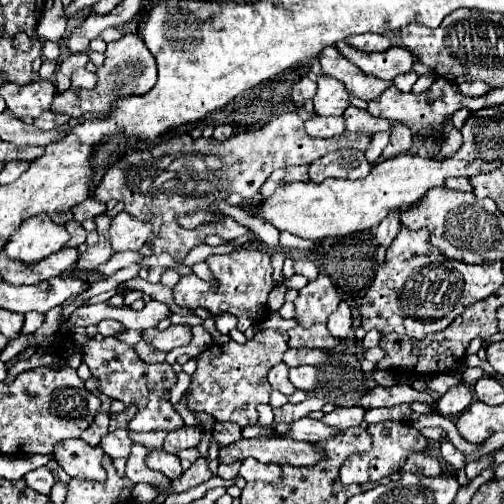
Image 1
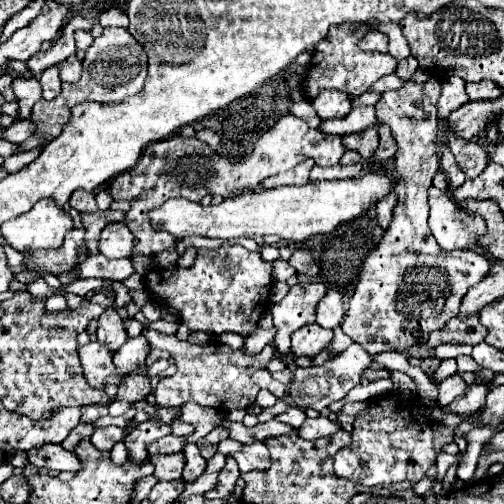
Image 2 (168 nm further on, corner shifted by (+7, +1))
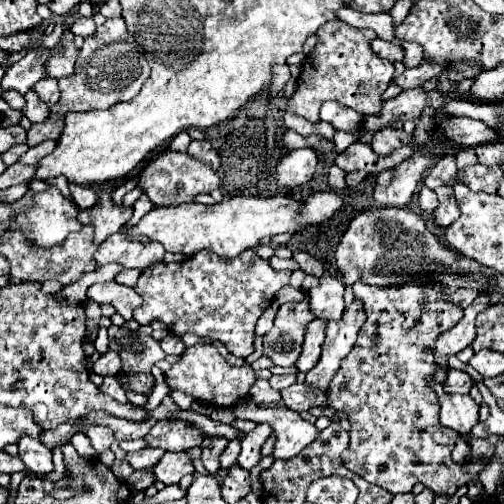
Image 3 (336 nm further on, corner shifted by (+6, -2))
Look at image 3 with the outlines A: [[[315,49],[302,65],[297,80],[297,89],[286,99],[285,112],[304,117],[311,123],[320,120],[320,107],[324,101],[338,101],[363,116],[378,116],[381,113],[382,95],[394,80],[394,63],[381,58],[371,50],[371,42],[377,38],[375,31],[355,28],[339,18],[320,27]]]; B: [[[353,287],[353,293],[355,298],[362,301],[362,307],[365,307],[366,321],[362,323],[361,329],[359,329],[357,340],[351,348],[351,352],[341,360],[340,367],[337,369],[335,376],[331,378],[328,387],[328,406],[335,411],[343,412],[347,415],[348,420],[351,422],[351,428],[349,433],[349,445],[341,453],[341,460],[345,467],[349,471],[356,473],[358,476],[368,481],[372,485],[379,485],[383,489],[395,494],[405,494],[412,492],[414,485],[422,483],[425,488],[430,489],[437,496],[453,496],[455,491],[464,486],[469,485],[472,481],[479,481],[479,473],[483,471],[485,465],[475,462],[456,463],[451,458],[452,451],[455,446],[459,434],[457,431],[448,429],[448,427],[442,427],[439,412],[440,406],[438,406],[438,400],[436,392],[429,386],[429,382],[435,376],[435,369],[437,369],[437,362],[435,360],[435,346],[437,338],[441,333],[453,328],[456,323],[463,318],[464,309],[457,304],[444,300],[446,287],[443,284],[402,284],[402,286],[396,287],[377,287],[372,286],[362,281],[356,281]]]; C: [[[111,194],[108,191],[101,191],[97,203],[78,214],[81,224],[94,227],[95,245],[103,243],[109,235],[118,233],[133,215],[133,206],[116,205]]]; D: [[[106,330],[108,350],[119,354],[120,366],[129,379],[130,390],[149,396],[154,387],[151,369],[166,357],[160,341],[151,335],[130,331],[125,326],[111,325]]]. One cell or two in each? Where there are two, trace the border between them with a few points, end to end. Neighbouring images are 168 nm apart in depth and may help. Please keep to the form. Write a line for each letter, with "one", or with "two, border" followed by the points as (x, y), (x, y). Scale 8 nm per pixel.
A: one
B: one
C: one
D: one

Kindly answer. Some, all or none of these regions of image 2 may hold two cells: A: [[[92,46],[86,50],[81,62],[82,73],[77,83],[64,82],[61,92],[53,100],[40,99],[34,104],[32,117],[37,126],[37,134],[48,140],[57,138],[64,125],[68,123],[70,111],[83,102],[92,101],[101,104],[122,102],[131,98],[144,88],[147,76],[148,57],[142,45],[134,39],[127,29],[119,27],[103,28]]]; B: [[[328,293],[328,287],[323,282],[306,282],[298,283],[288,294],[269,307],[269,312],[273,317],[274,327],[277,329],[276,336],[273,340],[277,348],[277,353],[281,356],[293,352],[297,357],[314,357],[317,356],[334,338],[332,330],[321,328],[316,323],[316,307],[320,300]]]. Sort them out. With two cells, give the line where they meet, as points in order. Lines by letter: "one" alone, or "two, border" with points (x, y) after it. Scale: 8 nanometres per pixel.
A: one
B: two, border (315, 323), (305, 324), (290, 337), (291, 350)

